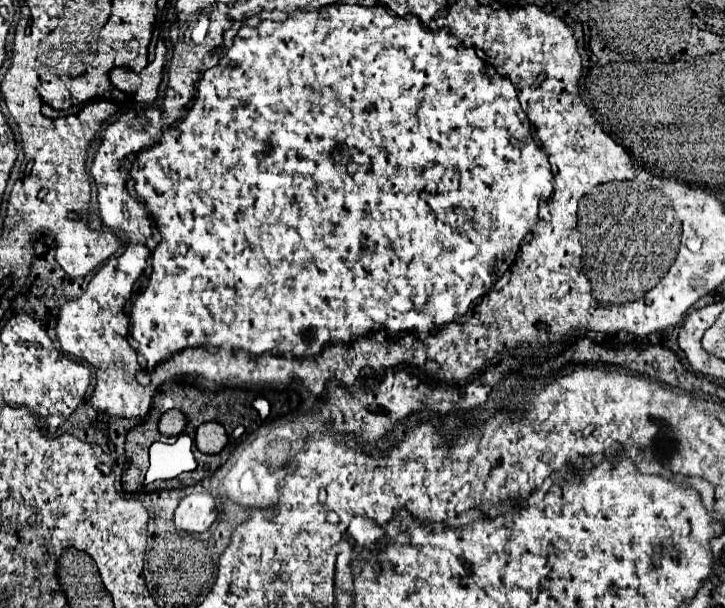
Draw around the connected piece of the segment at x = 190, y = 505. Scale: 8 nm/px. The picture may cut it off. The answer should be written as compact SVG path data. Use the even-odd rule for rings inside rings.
M209 492L181 498L175 510L175 526L183 532L207 532L217 518L217 500Z

